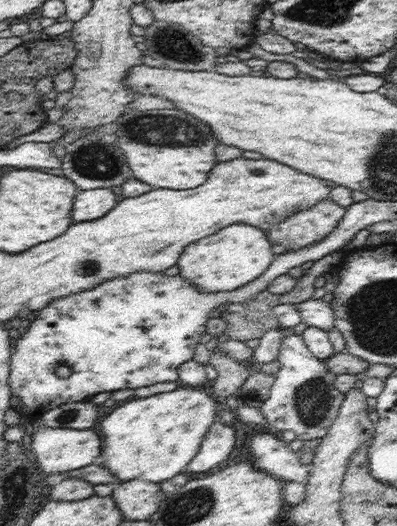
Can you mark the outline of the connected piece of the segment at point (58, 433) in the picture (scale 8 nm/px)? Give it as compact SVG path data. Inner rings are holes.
M39 426L31 435L30 449L35 455L35 462L43 475L66 474L93 463L102 454L101 437L95 430L75 430L75 428L49 428Z

